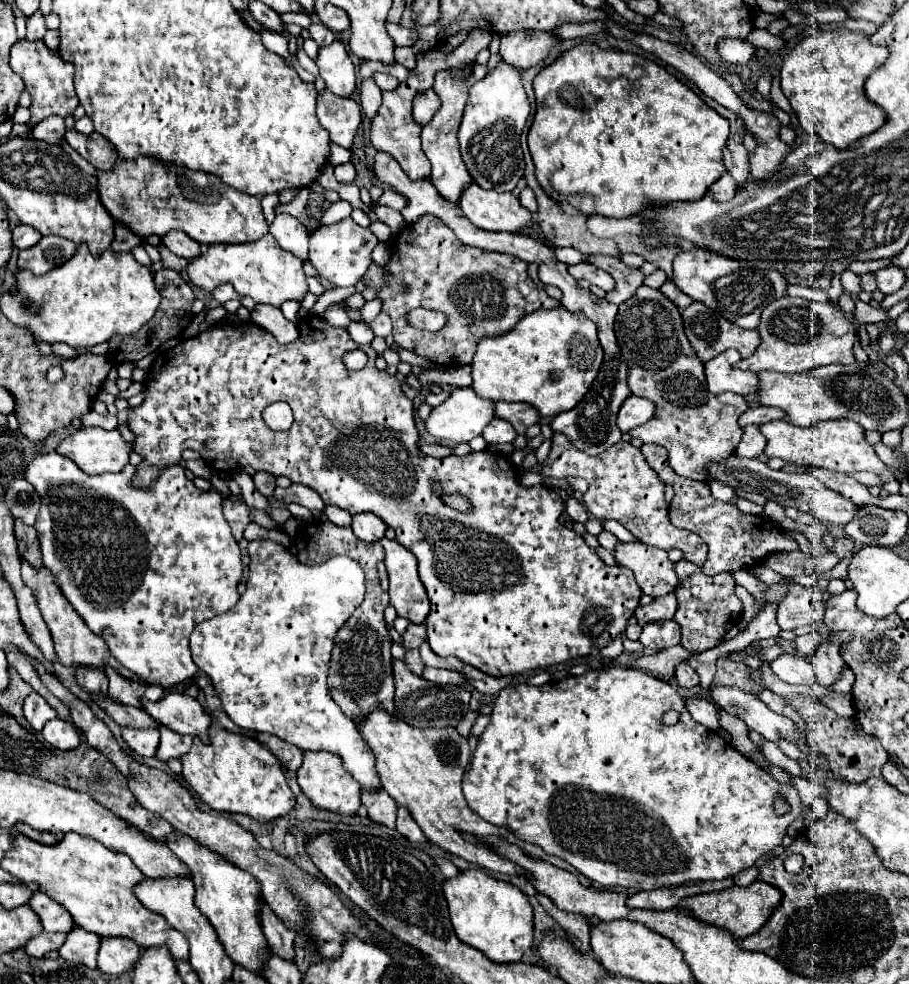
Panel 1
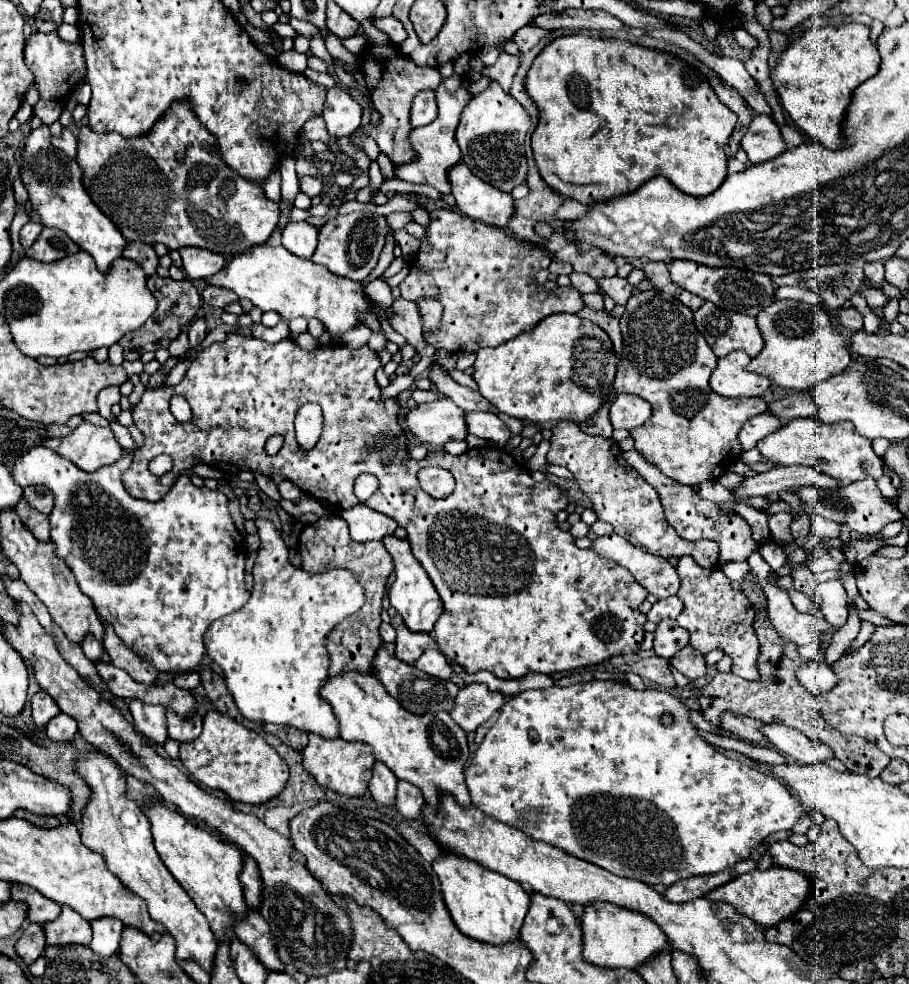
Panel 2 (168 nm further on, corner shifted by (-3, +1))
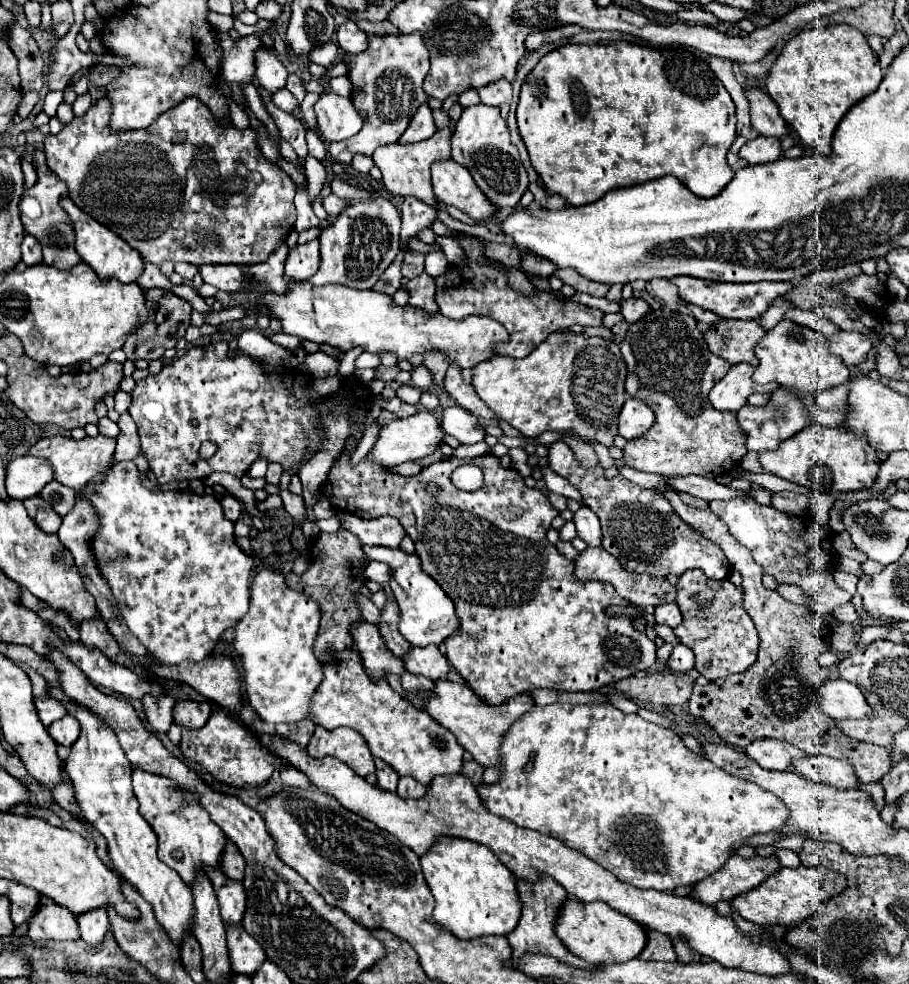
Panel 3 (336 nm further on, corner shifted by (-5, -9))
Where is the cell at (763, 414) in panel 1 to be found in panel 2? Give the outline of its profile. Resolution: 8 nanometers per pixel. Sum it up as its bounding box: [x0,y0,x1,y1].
[769,393,815,423]

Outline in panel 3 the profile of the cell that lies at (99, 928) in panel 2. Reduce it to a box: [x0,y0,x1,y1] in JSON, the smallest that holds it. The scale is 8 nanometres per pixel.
[77,911,109,947]

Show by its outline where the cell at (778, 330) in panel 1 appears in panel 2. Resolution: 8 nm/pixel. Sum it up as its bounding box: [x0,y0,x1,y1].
[747,301,851,391]

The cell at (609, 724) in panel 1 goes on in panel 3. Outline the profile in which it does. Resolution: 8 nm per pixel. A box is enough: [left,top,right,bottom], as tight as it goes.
[477,703,789,891]

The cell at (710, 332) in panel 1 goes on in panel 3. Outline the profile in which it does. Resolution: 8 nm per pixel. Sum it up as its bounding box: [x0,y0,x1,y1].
[703,319,767,367]

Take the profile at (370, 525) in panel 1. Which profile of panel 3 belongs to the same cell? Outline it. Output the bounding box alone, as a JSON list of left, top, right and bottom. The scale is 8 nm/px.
[337,513,405,547]

